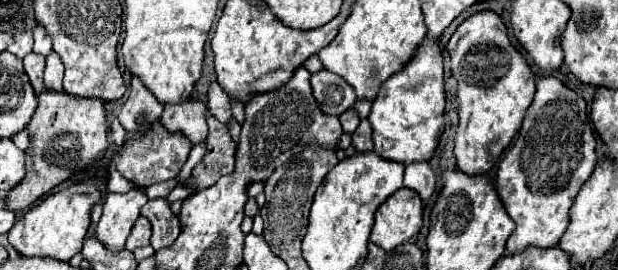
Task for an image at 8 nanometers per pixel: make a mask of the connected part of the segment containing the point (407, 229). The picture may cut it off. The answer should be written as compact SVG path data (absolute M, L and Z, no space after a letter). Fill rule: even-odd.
M400 188L376 210L370 240L384 250L394 250L402 242L416 236L420 228L422 198L410 188Z

